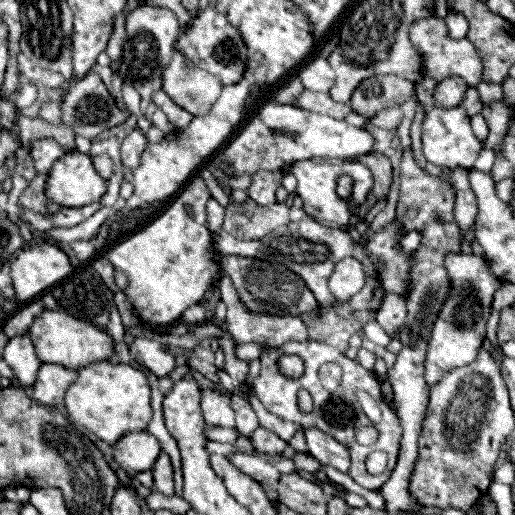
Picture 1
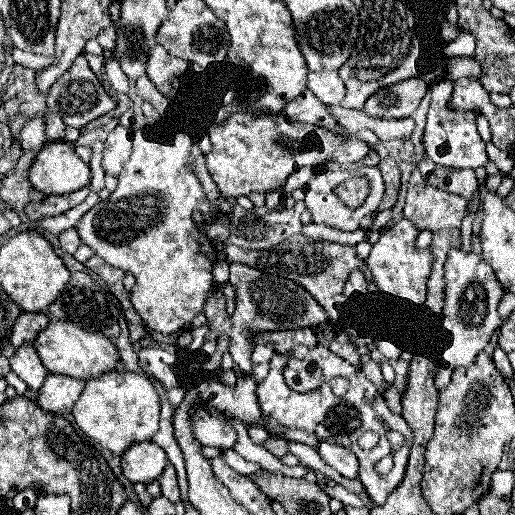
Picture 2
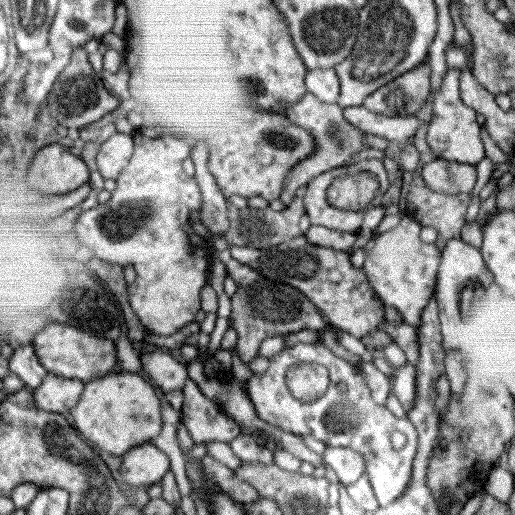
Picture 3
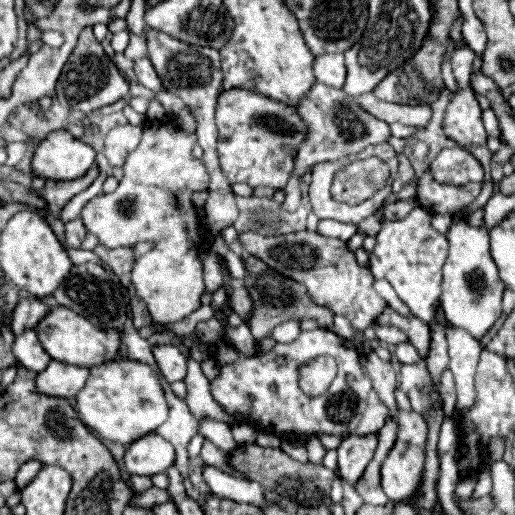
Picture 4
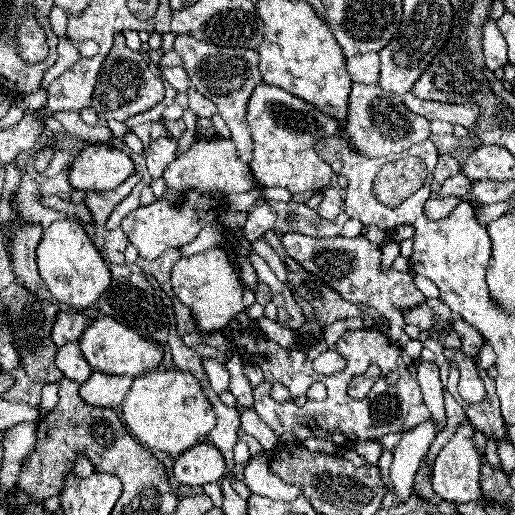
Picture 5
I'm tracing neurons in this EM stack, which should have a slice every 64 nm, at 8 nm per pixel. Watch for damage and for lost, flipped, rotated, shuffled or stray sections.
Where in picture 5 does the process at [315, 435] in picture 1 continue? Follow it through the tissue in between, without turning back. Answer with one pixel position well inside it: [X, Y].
[408, 457]

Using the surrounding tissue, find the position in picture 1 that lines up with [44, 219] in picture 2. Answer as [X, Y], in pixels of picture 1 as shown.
[56, 232]

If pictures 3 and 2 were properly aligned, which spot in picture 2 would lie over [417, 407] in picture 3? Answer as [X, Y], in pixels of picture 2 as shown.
[417, 407]

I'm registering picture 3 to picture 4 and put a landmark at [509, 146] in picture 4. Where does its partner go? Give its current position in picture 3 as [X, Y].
[501, 155]

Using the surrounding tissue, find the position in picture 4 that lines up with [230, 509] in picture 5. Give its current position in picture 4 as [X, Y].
[180, 504]

